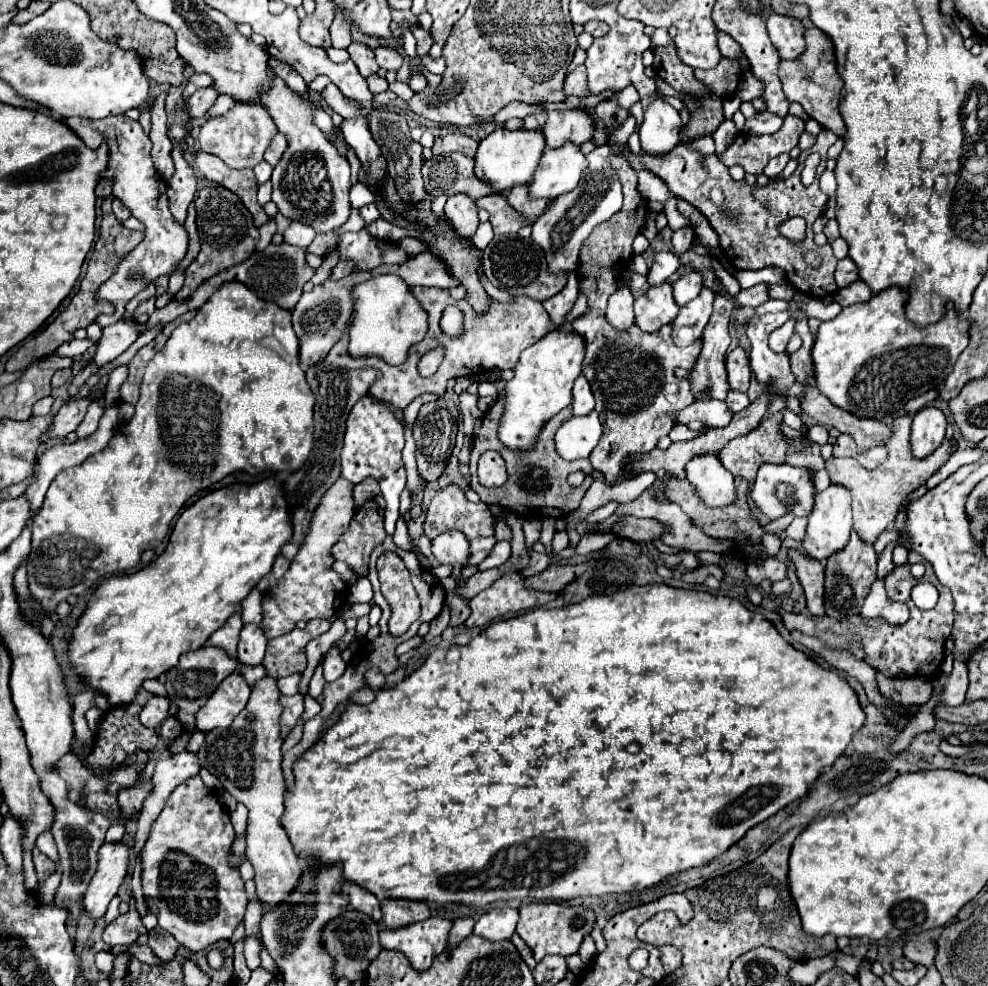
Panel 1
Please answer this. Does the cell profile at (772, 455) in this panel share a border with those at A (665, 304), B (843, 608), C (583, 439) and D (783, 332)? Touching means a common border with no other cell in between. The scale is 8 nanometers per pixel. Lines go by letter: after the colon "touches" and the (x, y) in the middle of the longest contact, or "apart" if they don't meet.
A: apart
B: apart
C: apart
D: apart

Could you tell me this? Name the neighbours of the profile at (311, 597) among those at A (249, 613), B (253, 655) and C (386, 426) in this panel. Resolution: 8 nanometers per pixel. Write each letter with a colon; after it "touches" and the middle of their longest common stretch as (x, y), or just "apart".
A: touches (262, 608)
B: touches (263, 631)
C: touches (347, 479)

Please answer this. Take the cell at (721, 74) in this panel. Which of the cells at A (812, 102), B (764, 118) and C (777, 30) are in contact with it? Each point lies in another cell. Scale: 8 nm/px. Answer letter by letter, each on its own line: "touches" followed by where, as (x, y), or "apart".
A: apart
B: apart
C: apart

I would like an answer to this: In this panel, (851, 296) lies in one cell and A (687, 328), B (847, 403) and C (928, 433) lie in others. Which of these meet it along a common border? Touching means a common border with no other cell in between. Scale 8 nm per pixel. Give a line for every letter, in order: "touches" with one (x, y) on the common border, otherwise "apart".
A: apart
B: touches (859, 302)
C: apart

